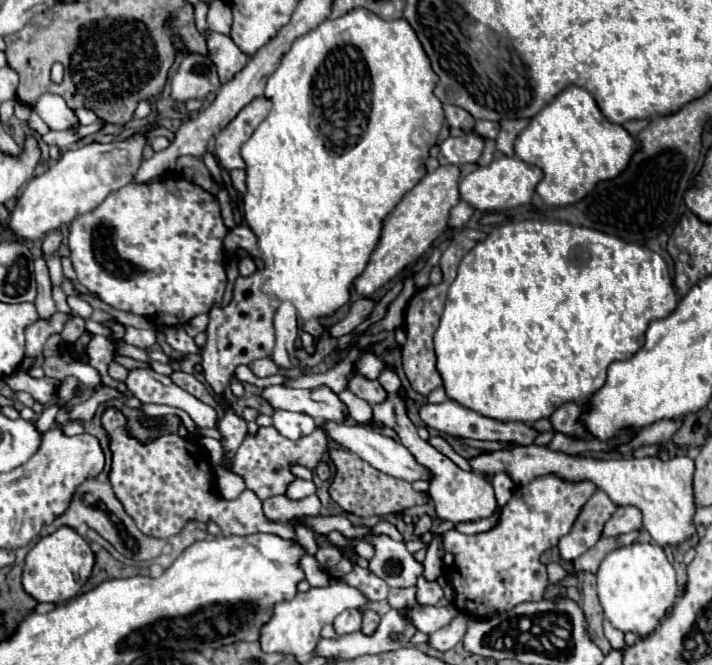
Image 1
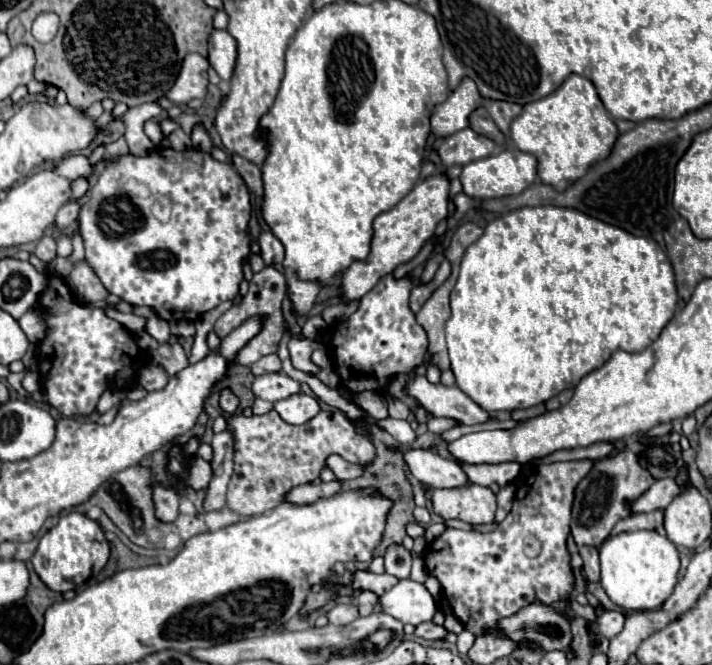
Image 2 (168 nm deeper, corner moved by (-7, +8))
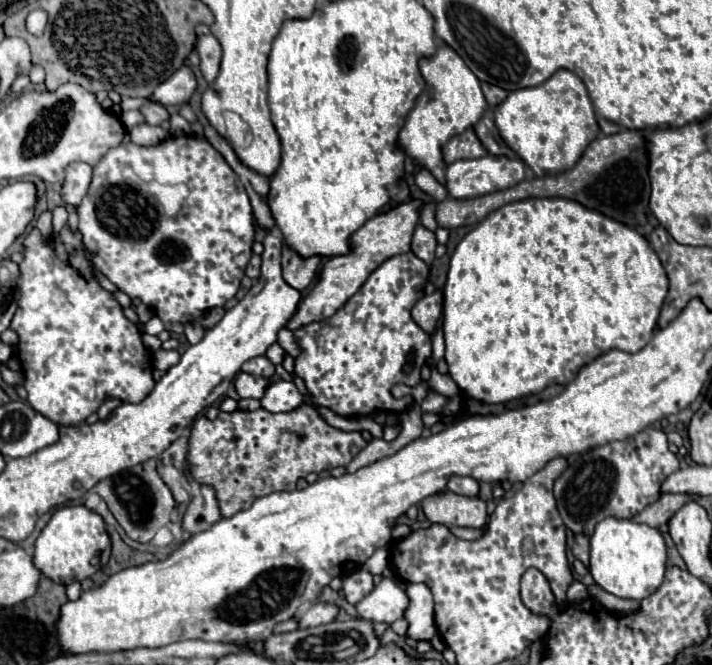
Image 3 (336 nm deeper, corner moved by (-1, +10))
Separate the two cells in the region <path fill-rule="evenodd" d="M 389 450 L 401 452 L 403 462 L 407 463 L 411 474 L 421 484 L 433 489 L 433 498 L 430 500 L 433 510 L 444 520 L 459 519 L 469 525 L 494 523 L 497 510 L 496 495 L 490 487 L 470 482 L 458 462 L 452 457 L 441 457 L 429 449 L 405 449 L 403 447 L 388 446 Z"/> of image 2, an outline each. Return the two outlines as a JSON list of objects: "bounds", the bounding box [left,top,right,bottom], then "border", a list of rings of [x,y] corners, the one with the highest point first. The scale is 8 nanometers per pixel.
[{"bounds":[388,446,470,489],"border":[[[388,446],[389,450],[401,452],[411,474],[421,484],[434,489],[462,487],[470,483],[465,472],[452,457],[441,457],[429,449],[405,449]]]},{"bounds":[433,482,496,525],"border":[[[470,482],[462,487],[434,489],[433,510],[444,520],[459,519],[469,525],[494,523],[496,495],[490,487]]]}]

